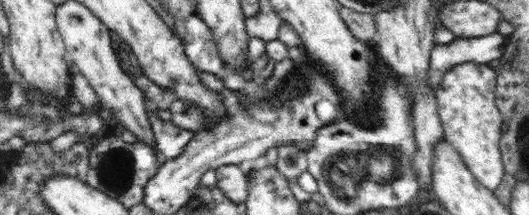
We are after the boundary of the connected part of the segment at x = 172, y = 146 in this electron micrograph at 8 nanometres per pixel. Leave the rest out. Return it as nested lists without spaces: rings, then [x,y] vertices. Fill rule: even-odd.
[[[145,96],[147,115],[155,138],[155,150],[160,150],[164,158],[173,159],[177,157],[187,142],[195,135],[195,132],[176,126],[170,119],[160,119],[156,114],[158,108]]]

